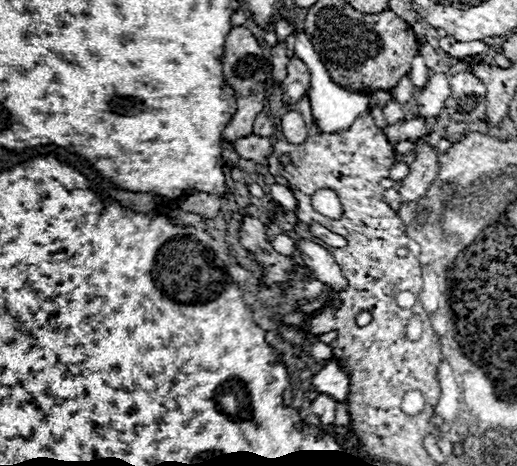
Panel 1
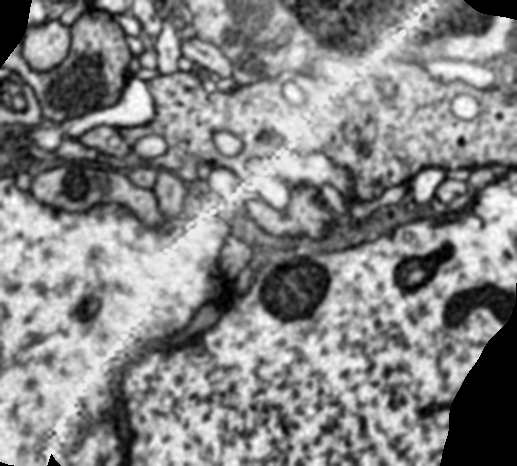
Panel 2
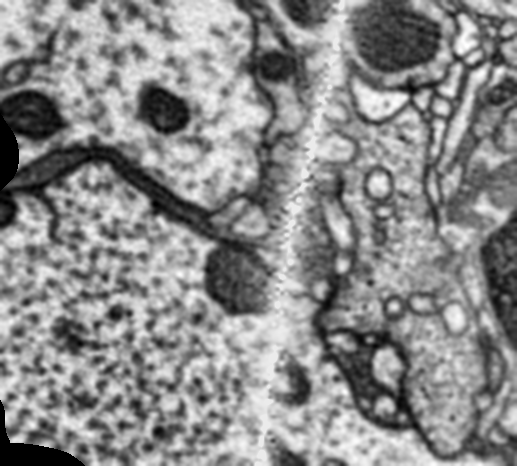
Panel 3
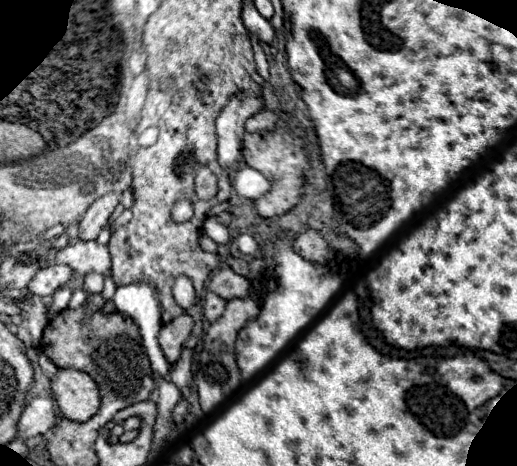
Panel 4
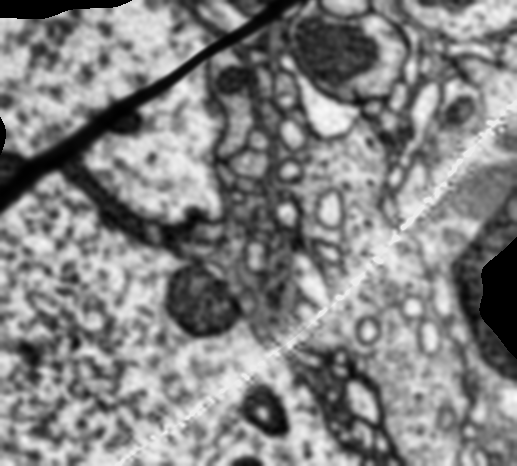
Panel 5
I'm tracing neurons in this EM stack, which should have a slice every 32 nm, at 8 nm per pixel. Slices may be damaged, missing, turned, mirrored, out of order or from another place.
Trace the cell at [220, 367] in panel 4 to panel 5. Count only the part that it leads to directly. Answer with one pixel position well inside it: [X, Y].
[229, 82]

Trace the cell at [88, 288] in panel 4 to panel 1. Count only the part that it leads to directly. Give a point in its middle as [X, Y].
[393, 113]

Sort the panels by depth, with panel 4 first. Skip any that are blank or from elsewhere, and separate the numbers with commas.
4, 2, 1, 5, 3

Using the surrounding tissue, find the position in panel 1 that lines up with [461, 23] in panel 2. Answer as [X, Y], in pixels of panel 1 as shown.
[496, 377]

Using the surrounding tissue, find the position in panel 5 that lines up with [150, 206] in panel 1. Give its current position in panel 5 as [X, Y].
[157, 238]

